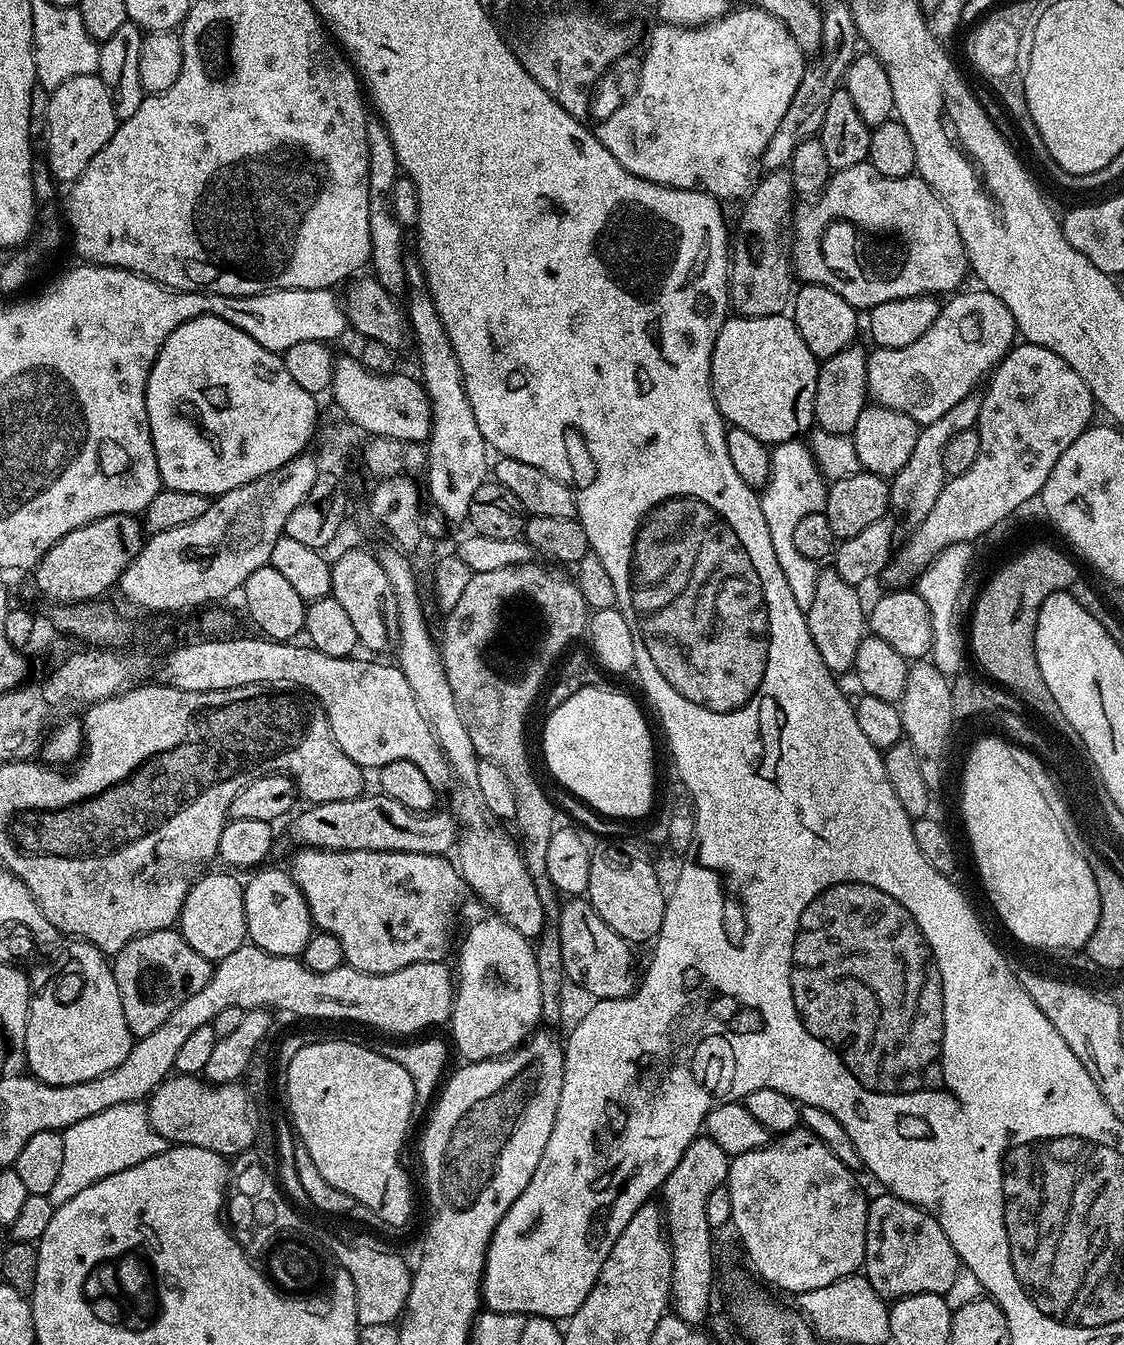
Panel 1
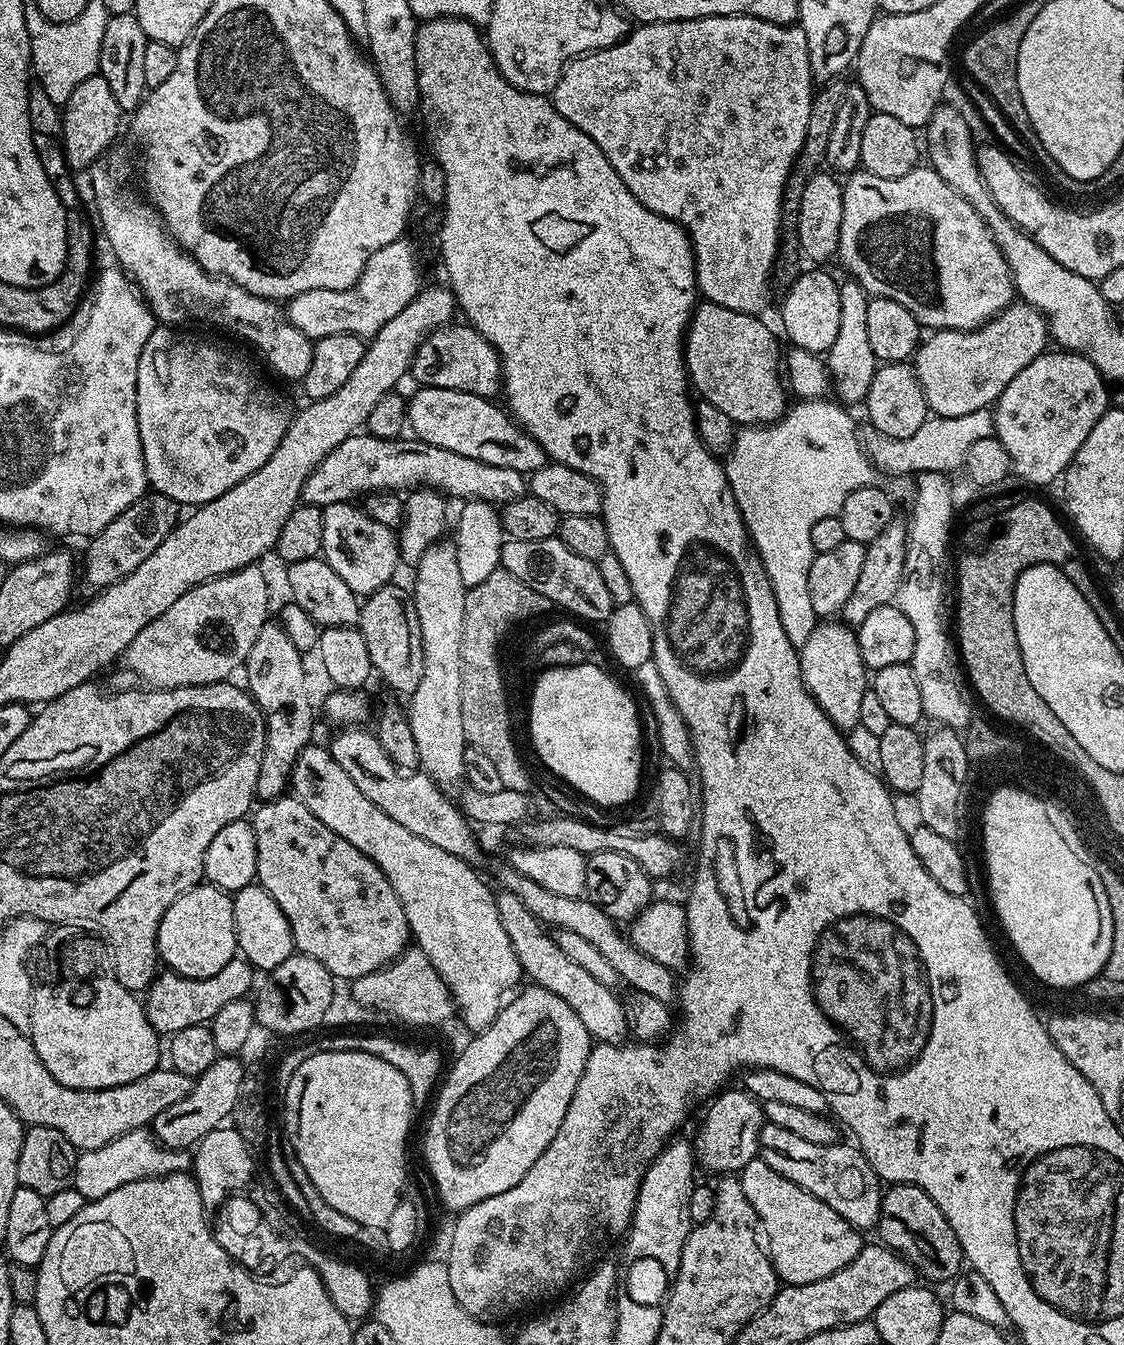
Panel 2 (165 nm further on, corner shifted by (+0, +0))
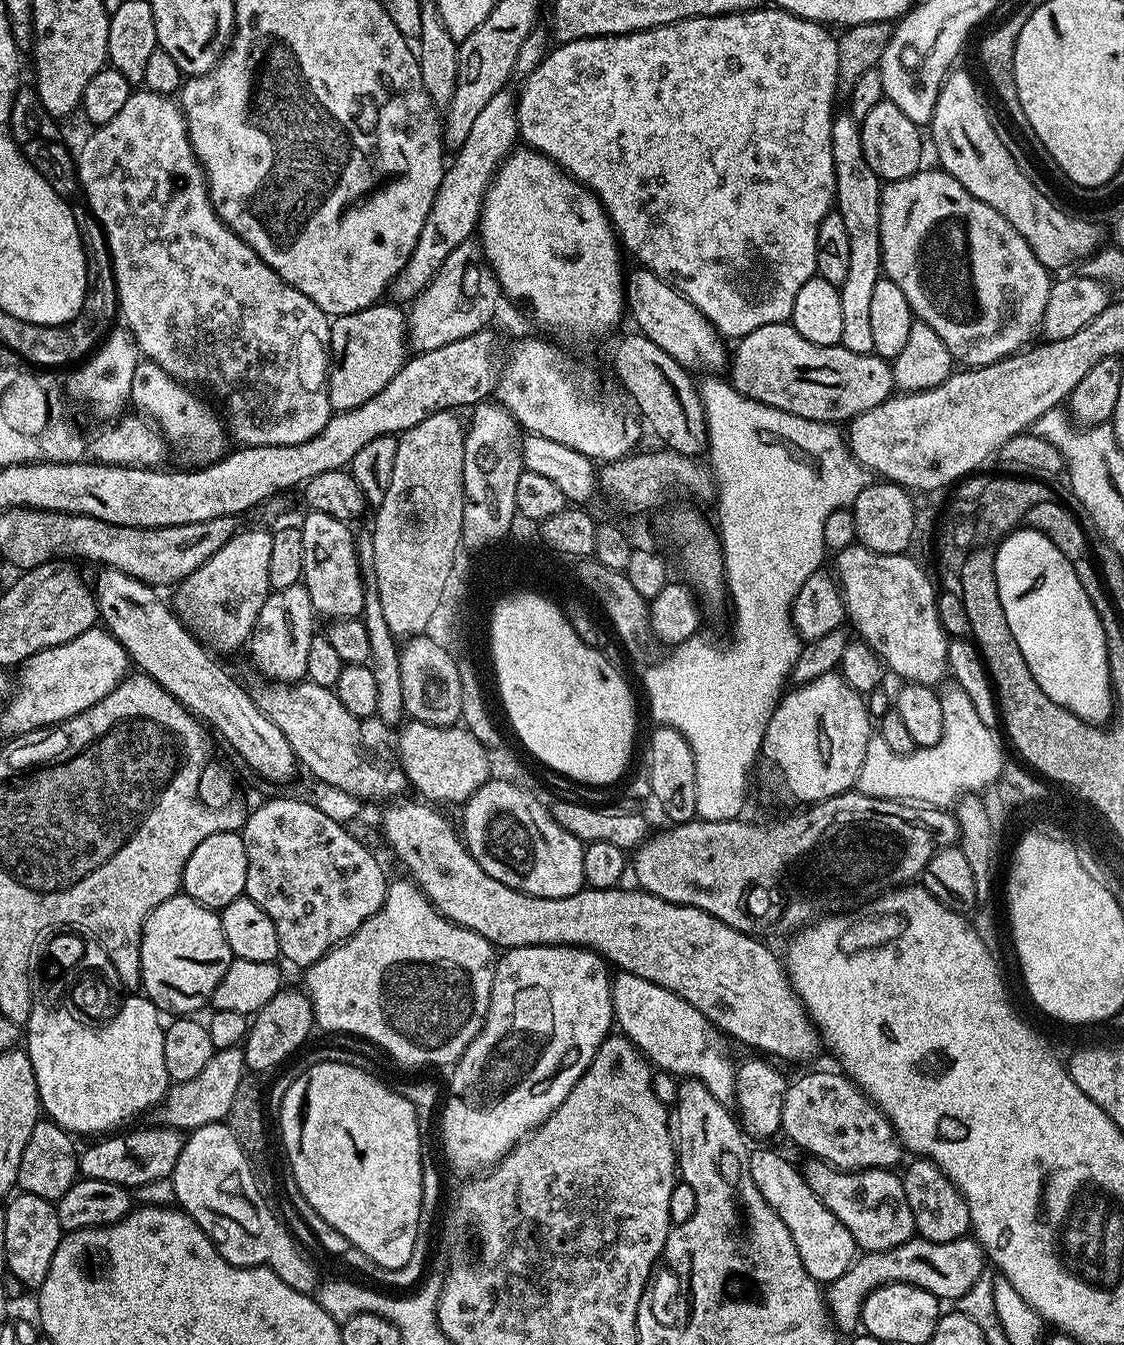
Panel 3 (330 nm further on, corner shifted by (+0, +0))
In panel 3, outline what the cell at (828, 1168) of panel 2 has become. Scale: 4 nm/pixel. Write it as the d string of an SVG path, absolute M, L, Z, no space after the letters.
M812 1158L807 1162L809 1164L802 1168L804 1181L831 1210L834 1218L850 1230L861 1253L885 1252L894 1246L902 1246L916 1236L914 1214L910 1214L910 1202L906 1202L904 1181L895 1171L867 1168L861 1172L844 1172L825 1160Z

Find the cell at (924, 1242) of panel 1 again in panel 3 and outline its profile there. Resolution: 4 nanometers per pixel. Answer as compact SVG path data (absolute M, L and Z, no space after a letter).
M923 1158L913 1161L913 1164L902 1172L902 1179L906 1190L906 1202L910 1202L910 1214L914 1214L916 1236L930 1242L954 1242L965 1239L972 1226L966 1198L934 1161Z

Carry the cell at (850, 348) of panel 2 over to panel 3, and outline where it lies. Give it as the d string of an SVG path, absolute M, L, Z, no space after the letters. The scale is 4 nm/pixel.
M837 111L832 118L830 130L830 154L834 154L834 178L836 179L835 211L842 214L842 222L846 225L846 235L850 242L850 267L846 274L846 282L838 285L842 298L842 338L840 343L846 350L854 350L858 354L874 353L874 337L870 326L870 302L874 286L882 278L882 238L880 237L880 190L882 181L874 170L870 170L870 162L866 162L866 154L862 154L862 134L860 121L855 120L851 111Z

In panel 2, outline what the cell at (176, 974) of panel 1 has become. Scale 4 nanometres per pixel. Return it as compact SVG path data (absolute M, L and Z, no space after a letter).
M233 958L226 962L226 966L222 966L218 974L210 974L210 978L186 978L171 970L161 971L146 989L142 1000L144 1013L157 1034L171 1034L178 1030L186 1030L186 1026L208 1024L214 1018L214 1014L222 1010L222 1006L245 999L253 991L252 975L252 965L243 958Z

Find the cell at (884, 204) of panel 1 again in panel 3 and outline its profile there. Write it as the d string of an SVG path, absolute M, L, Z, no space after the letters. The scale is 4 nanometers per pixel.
M921 170L915 172L910 178L893 180L881 187L880 237L882 238L882 262L884 263L882 272L887 279L894 282L894 286L902 289L902 294L906 294L906 302L910 302L913 317L926 322L926 326L930 326L930 330L934 330L934 334L938 334L938 338L942 338L942 342L946 342L953 361L960 363L961 360L964 363L961 365L982 368L985 364L1004 360L1033 343L1032 335L1035 332L1037 335L1038 329L1043 325L1046 302L1050 298L1054 280L1053 277L1048 277L1051 276L1049 269L1044 268L1042 262L1038 262L1038 258L1034 254L1034 250L1030 250L1026 238L1022 238L1022 234L1018 234L1018 230L1014 230L1014 226L1010 226L1010 222L1006 222L1002 218L1002 214L998 214L998 210L994 210L994 206L986 206L986 202L978 202L978 198L974 198L970 194L970 190L966 190L966 186L962 186L962 182L955 180L949 172L935 171Z

